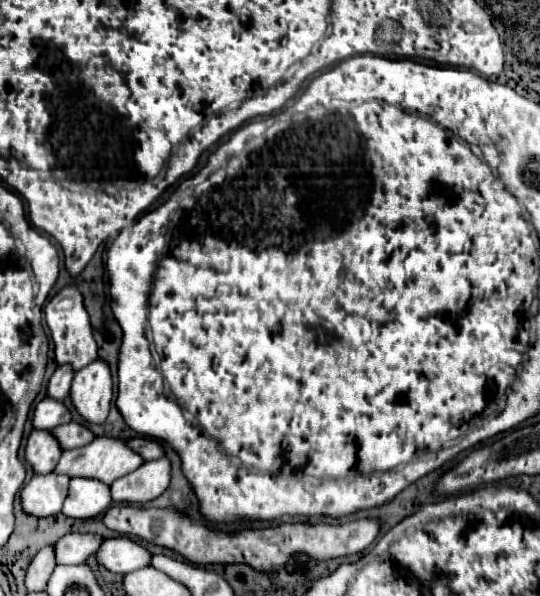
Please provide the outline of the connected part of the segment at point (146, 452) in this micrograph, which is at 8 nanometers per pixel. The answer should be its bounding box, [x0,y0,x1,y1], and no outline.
[128,437,164,461]

